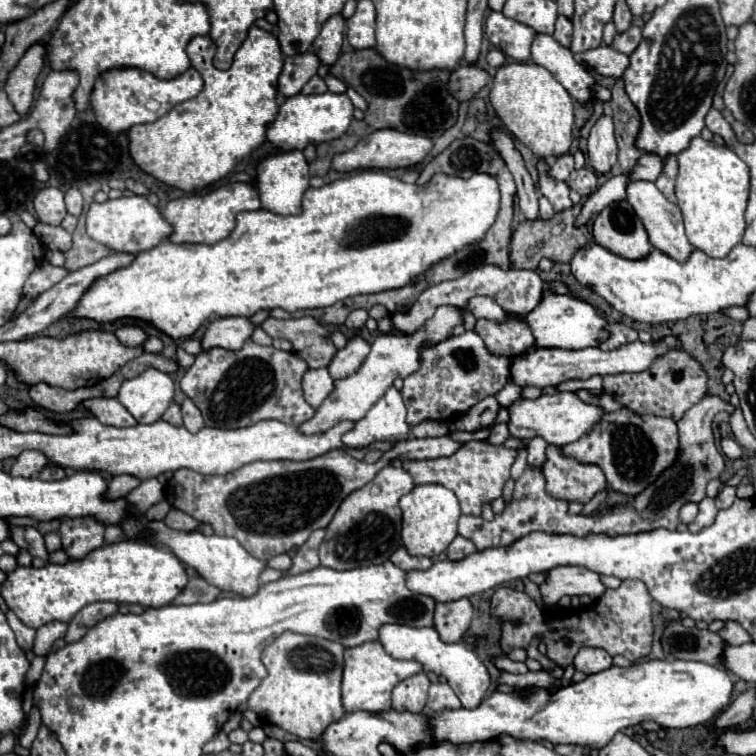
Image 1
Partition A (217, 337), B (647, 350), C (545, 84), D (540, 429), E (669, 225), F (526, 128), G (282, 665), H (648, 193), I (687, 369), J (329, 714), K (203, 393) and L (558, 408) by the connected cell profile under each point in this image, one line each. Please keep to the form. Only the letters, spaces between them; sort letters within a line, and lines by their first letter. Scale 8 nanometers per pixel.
A
B
C F
D L
E H
G J
I
K

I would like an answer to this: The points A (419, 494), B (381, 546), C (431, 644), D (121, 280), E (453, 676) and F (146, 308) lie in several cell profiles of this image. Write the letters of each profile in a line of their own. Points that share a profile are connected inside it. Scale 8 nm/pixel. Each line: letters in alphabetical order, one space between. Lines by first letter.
A
B
C E
D F

